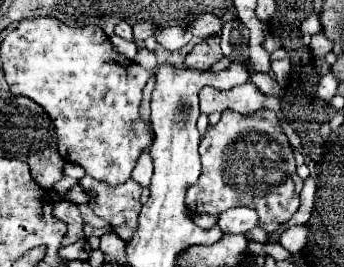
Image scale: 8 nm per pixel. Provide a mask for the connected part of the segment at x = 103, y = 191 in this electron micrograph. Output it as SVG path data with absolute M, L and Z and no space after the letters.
M85 175L79 181L79 185L89 195L87 205L91 207L91 211L105 219L121 239L129 242L137 231L138 217L142 208L139 197L143 187L133 179L125 181L123 185L111 187L105 185L103 181L95 181L89 175Z

